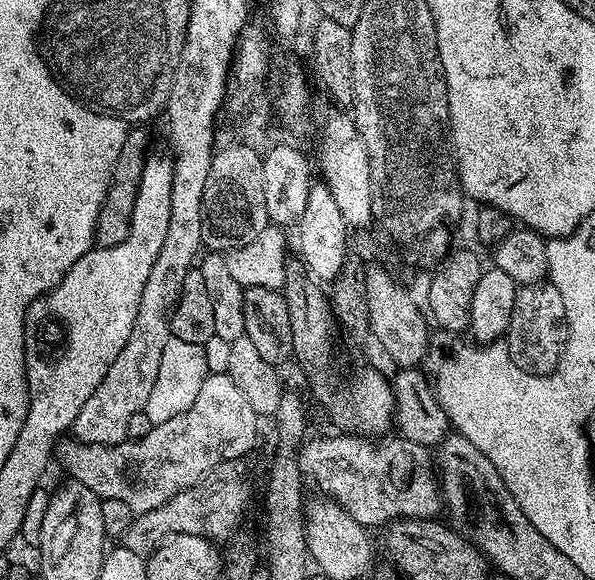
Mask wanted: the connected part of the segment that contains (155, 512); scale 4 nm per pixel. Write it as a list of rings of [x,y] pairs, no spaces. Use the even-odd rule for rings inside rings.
[[[241,461],[221,463],[207,472],[198,483],[171,497],[167,505],[140,512],[126,529],[123,546],[139,556],[148,557],[170,535],[198,535],[210,541],[231,538],[240,529],[249,511],[249,502],[253,499],[253,487],[249,484],[249,475],[243,464]]]

